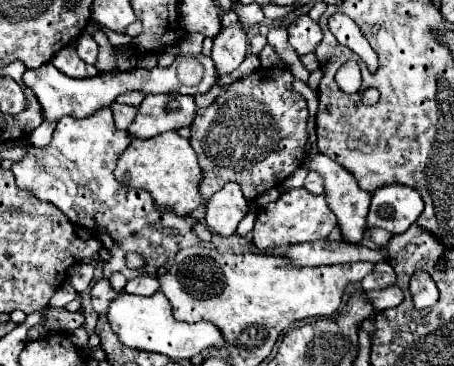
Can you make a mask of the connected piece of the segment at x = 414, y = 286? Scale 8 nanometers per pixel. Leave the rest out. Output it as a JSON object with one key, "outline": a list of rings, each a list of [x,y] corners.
{"outline":[[[416,272],[410,280],[410,294],[414,308],[422,310],[432,306],[438,300],[438,288],[434,286],[434,280],[426,272]]]}

